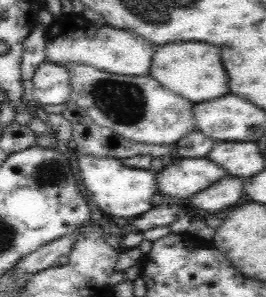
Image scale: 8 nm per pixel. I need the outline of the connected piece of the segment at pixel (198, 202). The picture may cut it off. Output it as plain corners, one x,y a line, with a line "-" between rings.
222,177
220,183
214,183
212,187
207,187
198,191
189,198
189,203
202,213
216,213
224,211
222,207
232,207
238,205
242,197
242,179
240,177

